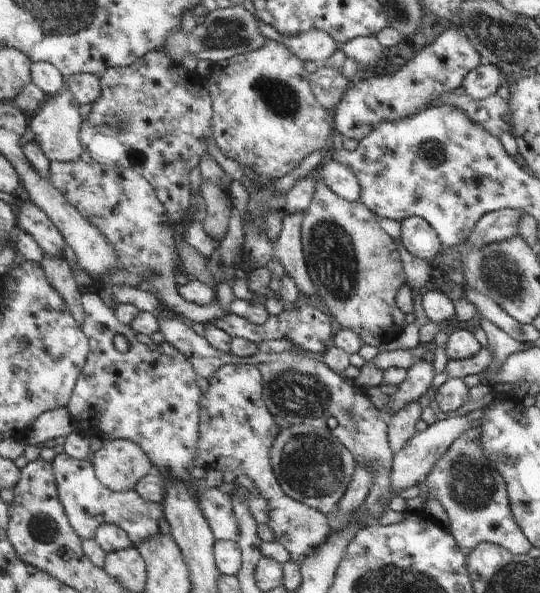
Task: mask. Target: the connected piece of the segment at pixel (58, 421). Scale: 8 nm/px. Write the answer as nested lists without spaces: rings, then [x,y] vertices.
[[[63,407],[63,409],[41,415],[35,421],[35,425],[31,427],[31,433],[27,435],[25,443],[31,447],[37,443],[45,443],[47,439],[57,439],[57,437],[67,439],[71,433],[75,433],[73,423],[71,423],[71,415],[69,415],[67,407]]]

